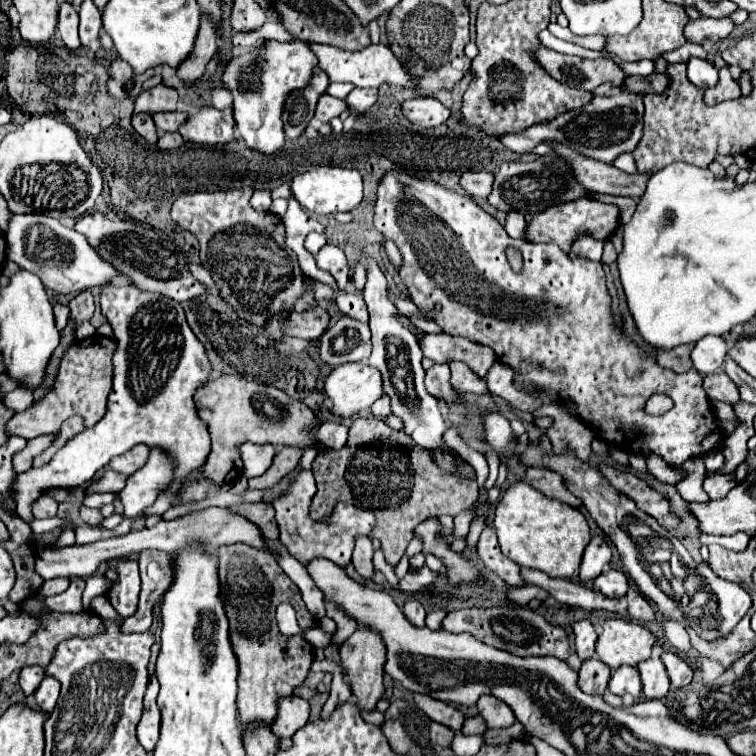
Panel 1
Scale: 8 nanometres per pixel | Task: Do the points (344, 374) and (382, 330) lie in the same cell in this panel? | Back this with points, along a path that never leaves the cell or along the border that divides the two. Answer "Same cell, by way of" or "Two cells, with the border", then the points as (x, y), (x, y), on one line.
Two cells, with the border (368, 361), (369, 365), (376, 367), (381, 372), (384, 394)

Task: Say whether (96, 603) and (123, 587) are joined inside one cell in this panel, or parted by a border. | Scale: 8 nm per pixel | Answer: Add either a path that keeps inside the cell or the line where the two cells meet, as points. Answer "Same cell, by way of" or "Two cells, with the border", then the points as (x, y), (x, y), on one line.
Two cells, with the border (105, 595), (107, 596), (107, 599), (109, 599), (109, 603), (113, 605), (113, 609), (117, 611), (117, 613), (123, 618), (123, 620)

